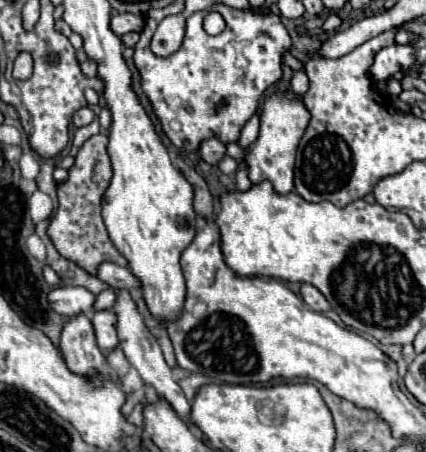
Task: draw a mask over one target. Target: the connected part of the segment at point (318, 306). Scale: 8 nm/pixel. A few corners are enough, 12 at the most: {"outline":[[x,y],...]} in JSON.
{"outline":[[302,283],[300,295],[314,311],[328,311],[330,303],[310,283]]}

